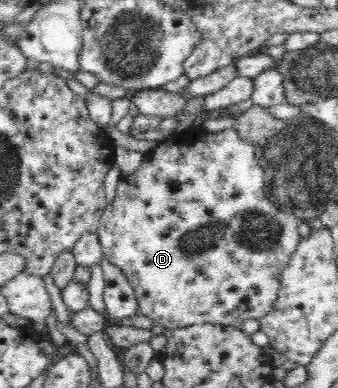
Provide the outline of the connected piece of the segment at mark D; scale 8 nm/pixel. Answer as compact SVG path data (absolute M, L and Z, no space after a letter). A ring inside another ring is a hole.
M196 127L184 133L173 132L169 138L152 148L135 172L129 176L121 176L121 180L117 182L115 198L103 209L96 232L107 262L119 267L125 273L133 285L140 314L153 321L154 325L174 329L192 324L211 323L241 328L247 320L259 320L271 310L276 297L276 288L279 286L278 274L301 238L298 233L301 221L297 216L285 213L271 201L268 177L255 160L254 147L242 141L234 127L221 132L209 132Z

